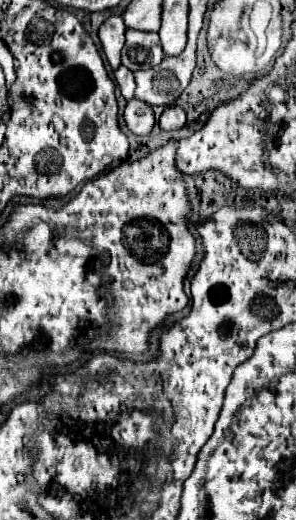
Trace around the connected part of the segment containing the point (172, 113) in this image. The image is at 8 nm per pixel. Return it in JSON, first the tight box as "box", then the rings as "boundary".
{"box":[160,107,186,131],"boundary":[[[168,107],[164,109],[164,113],[160,115],[160,129],[164,131],[174,131],[174,129],[182,129],[186,123],[186,113],[180,107]]]}

